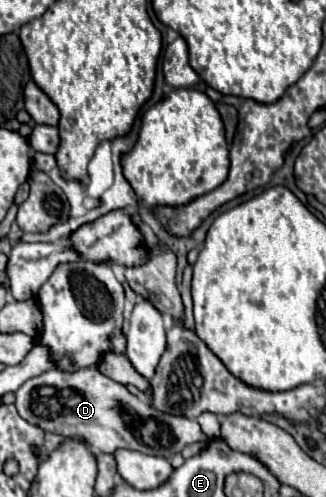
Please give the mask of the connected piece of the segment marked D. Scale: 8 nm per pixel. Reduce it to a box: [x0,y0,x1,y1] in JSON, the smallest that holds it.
[16,368,208,458]

